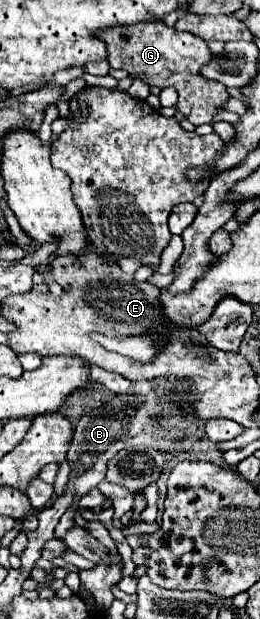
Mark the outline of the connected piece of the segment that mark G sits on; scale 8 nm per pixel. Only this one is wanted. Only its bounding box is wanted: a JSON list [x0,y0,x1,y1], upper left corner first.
[97,22,231,126]

